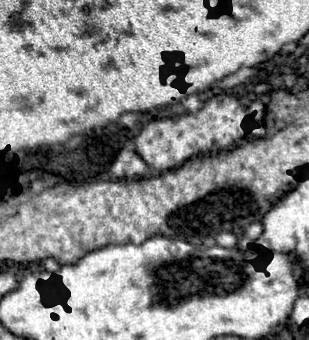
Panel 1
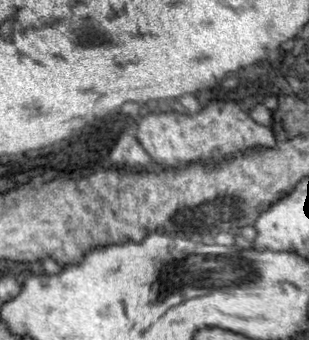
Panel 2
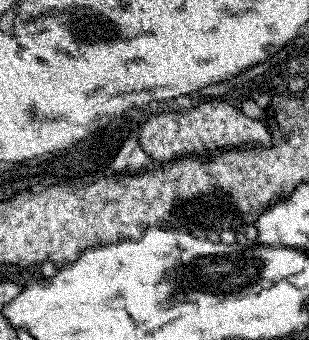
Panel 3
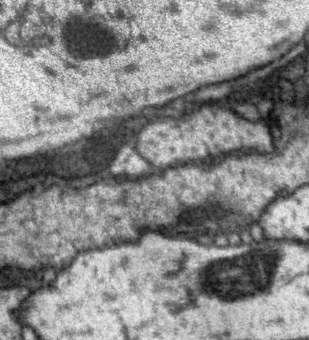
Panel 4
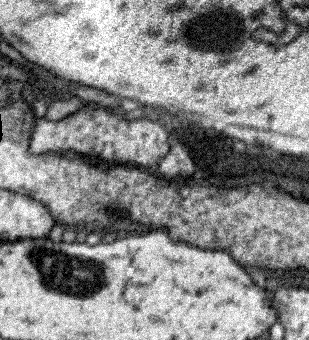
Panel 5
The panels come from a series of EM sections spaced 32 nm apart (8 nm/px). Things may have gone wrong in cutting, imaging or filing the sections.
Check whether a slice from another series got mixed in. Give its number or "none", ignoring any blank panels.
none

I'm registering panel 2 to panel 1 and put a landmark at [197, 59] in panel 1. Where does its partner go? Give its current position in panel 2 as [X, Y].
[195, 52]

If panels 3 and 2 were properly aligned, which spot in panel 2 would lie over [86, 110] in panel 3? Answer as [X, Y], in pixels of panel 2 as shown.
[83, 105]

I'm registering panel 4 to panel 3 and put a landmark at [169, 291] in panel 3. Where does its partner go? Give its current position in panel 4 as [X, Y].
[170, 296]

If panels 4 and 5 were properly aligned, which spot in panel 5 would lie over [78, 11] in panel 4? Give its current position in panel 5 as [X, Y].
[227, 4]

